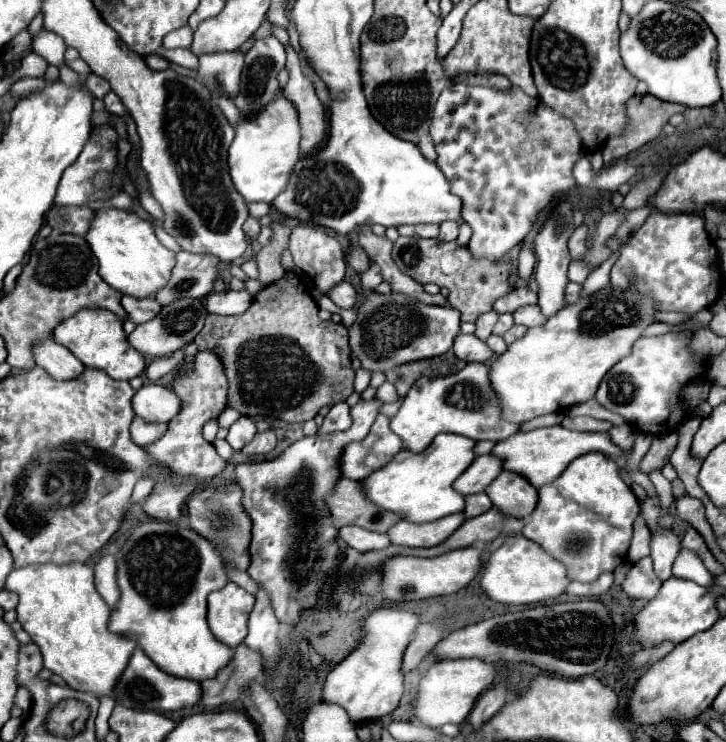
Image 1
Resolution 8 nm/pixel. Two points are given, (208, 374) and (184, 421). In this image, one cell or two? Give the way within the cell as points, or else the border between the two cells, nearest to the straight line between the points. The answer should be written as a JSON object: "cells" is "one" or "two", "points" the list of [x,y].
{"cells":"one","points":[[197,396]]}

